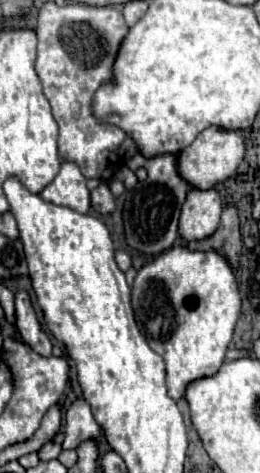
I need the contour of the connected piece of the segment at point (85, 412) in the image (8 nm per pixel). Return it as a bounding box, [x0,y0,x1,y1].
[62,398,100,448]

